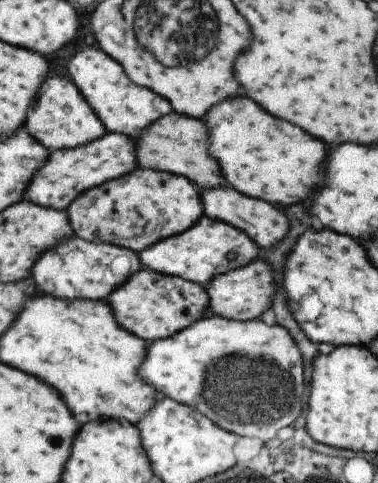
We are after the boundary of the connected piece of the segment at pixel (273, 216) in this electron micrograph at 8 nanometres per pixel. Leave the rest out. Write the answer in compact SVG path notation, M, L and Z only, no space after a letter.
M222 185L213 189L200 189L200 201L204 207L204 216L218 221L224 221L240 231L246 231L248 235L252 235L252 239L256 239L256 243L262 249L272 249L274 245L278 245L286 233L288 233L288 217L284 215L282 209L272 207L266 201L254 199L235 191L231 186Z

